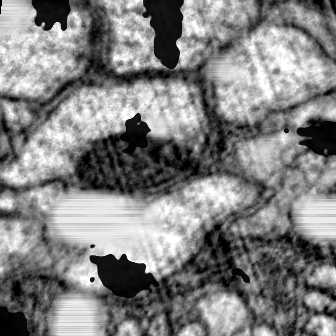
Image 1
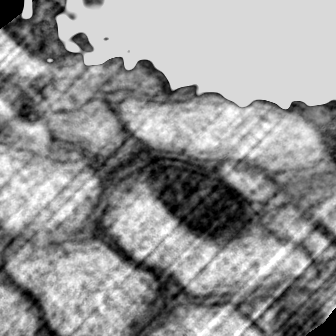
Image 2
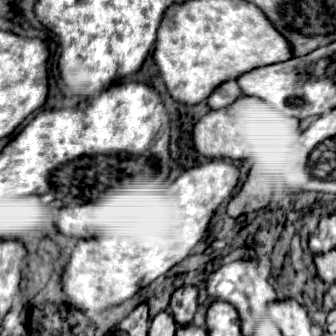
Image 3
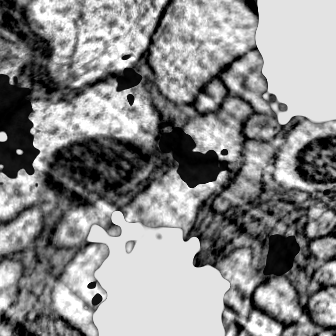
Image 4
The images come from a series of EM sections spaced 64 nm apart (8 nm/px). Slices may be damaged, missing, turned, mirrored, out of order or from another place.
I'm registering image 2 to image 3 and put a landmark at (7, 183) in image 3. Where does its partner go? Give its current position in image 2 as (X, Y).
(281, 268)

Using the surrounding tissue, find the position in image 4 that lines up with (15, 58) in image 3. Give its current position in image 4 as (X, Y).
(12, 59)

